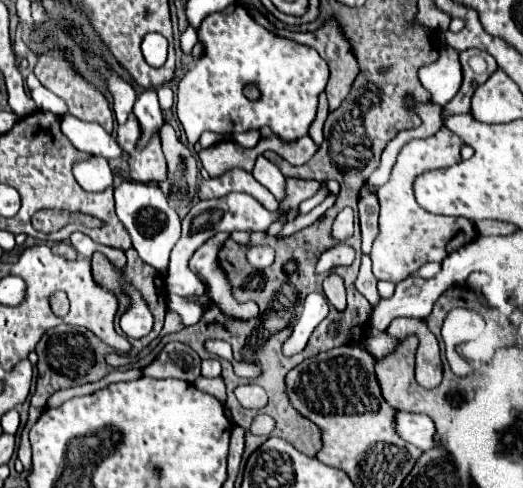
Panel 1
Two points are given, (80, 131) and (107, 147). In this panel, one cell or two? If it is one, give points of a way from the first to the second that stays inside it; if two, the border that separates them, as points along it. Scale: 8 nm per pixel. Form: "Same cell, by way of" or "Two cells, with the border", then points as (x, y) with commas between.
Same cell, by way of (95, 134)

